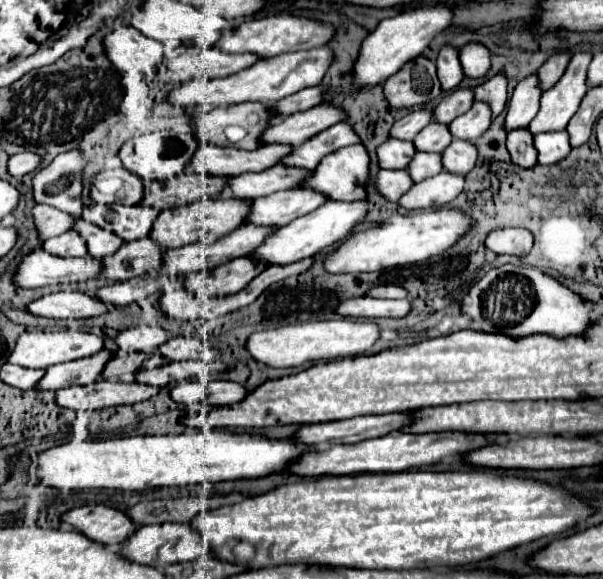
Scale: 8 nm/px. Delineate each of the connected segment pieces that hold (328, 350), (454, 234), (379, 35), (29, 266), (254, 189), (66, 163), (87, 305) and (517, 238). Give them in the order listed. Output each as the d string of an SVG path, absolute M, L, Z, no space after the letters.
M323 320L323 322L303 322L287 324L275 330L255 332L247 338L247 352L253 360L267 364L271 368L291 368L303 366L305 362L315 364L319 360L337 360L347 356L361 356L371 350L379 338L379 326L373 322L351 322L351 320Z
M453 208L415 210L413 214L407 216L393 214L375 228L349 234L339 244L337 250L323 256L323 268L329 274L343 274L343 272L375 272L383 268L413 264L453 246L469 230L469 224L471 218Z
M417 6L409 12L401 12L393 18L381 20L379 26L367 34L367 38L359 48L353 66L353 74L357 80L355 90L383 84L389 76L397 74L399 68L403 68L403 64L415 60L429 46L429 42L451 24L451 16L453 16L451 6Z
M37 248L21 258L13 284L19 288L41 288L49 284L85 282L97 278L101 264L95 258L59 258Z
M275 164L263 172L249 172L249 174L229 178L227 194L233 198L255 200L261 196L275 194L279 190L295 188L303 178L307 178L307 174L309 170L287 168L287 166Z
M71 150L59 154L47 168L33 176L33 200L37 204L55 206L73 216L81 216L81 172L85 166L83 154Z
M55 292L41 296L27 304L27 310L35 316L57 318L57 320L75 320L75 318L91 318L101 316L111 310L109 304L83 294L83 292Z
M499 228L487 236L485 246L497 254L527 256L533 246L533 234L525 228Z

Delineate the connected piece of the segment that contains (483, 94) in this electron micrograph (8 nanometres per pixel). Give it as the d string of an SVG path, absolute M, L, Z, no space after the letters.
M497 74L491 80L477 86L475 102L485 102L491 108L493 118L497 114L501 114L501 110L505 108L505 102L507 102L507 78L503 74Z

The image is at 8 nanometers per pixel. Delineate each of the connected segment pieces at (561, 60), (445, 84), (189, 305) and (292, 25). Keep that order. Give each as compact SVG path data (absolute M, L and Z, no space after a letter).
M553 54L539 70L537 70L537 78L539 78L539 88L545 92L549 90L565 72L567 64L569 64L569 54Z
M451 46L441 48L441 52L437 56L437 76L439 76L443 92L455 90L461 84L461 80L465 78L461 64L459 64L459 52L455 48L451 48Z
M185 290L179 292L165 292L159 300L157 300L159 310L175 320L195 320L195 298L189 296Z
M277 14L277 16L265 16L265 18L241 22L239 26L235 26L235 30L231 30L231 34L223 34L223 38L215 42L215 46L229 54L251 52L257 58L271 58L283 52L297 52L297 50L311 50L325 46L331 40L331 34L333 34L331 26L305 18L295 18L291 14Z

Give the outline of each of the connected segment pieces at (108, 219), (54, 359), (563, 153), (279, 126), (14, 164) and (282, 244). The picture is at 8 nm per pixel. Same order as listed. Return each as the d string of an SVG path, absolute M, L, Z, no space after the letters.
M91 204L83 208L83 218L103 230L117 234L123 240L147 238L147 230L157 212L149 206L123 206L123 204Z
M37 330L34 332L23 332L17 338L15 350L9 354L9 362L23 366L23 368L37 368L37 370L45 370L53 364L59 362L71 362L77 358L87 358L97 354L103 348L103 340L95 334L87 334L87 332L69 332L69 330L61 330L61 332L46 332Z
M565 130L563 132L537 134L533 138L533 144L535 144L537 152L539 152L539 164L543 164L543 166L559 164L571 152L569 134Z
M319 104L311 110L297 112L293 116L287 116L287 118L271 124L267 130L263 130L263 144L301 146L317 132L321 132L341 120L343 120L343 110L335 110L333 106Z
M21 152L15 156L9 156L7 160L7 172L15 178L21 178L23 174L35 170L39 166L39 156L37 154L29 154L29 152Z
M357 200L357 202L325 202L311 214L303 218L295 218L295 222L289 222L283 228L275 228L261 244L255 248L255 252L249 256L255 264L265 264L265 266L285 266L291 262L299 262L303 258L309 258L317 252L321 252L327 246L333 246L335 242L343 240L351 228L367 214L367 202Z

